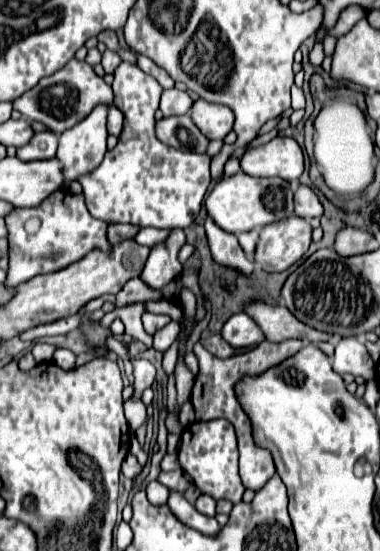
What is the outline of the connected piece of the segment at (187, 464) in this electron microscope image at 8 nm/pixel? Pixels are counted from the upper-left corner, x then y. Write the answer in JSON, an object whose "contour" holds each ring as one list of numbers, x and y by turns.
{"contour":[[223,418,189,424,181,434,181,448,179,448,181,468,193,478,195,486,203,494,209,494,215,500,225,498,237,504,243,498,245,486,237,472,237,454,239,450,235,446,235,428,231,426,231,422]]}

